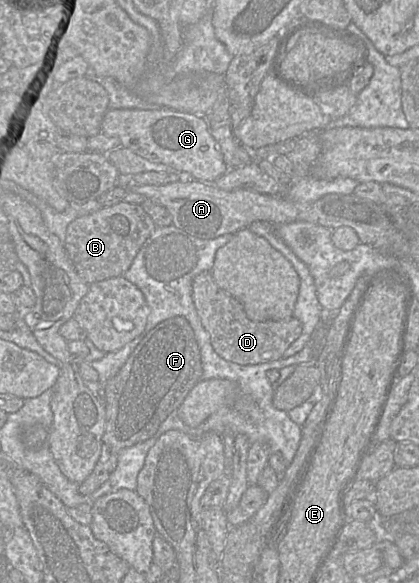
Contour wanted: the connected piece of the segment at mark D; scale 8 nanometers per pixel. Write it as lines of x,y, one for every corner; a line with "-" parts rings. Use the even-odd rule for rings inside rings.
211,271
201,272
193,279
192,299
203,326
210,334
214,350
225,360
240,365
281,358
302,332
302,323
294,316
282,320
249,319
240,301
217,285

